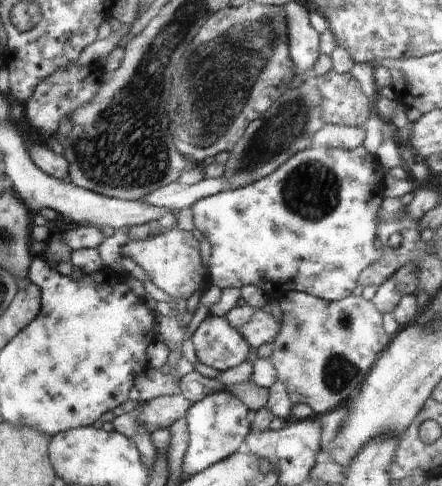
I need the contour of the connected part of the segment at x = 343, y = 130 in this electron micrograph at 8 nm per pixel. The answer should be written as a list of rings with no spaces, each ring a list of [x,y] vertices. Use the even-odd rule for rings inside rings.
[[[325,124],[311,140],[311,148],[327,146],[328,148],[343,148],[352,150],[363,146],[366,138],[365,128],[362,126],[340,126],[339,124]]]

